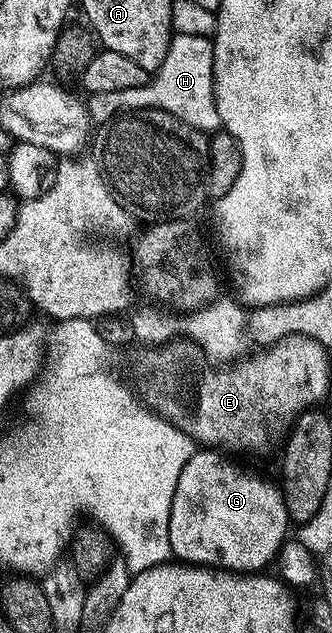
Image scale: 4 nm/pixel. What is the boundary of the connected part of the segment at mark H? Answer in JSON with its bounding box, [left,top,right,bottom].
[86,33,220,126]

